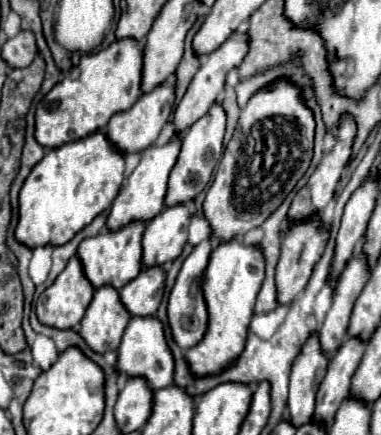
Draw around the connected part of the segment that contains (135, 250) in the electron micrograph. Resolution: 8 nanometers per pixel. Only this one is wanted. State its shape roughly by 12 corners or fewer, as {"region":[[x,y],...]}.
{"region":[[143,221],[85,239],[89,283],[121,289],[143,269]]}

